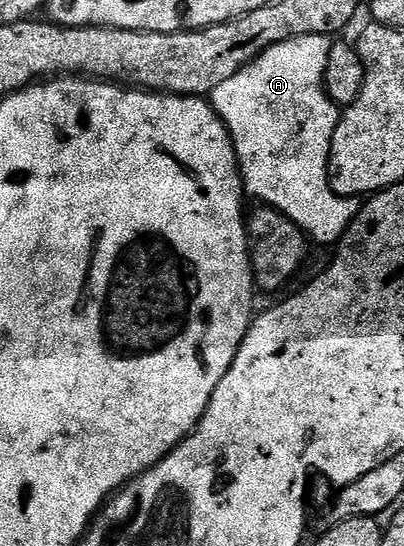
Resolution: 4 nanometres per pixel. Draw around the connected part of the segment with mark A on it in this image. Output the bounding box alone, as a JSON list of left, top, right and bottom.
[208,35,348,244]

